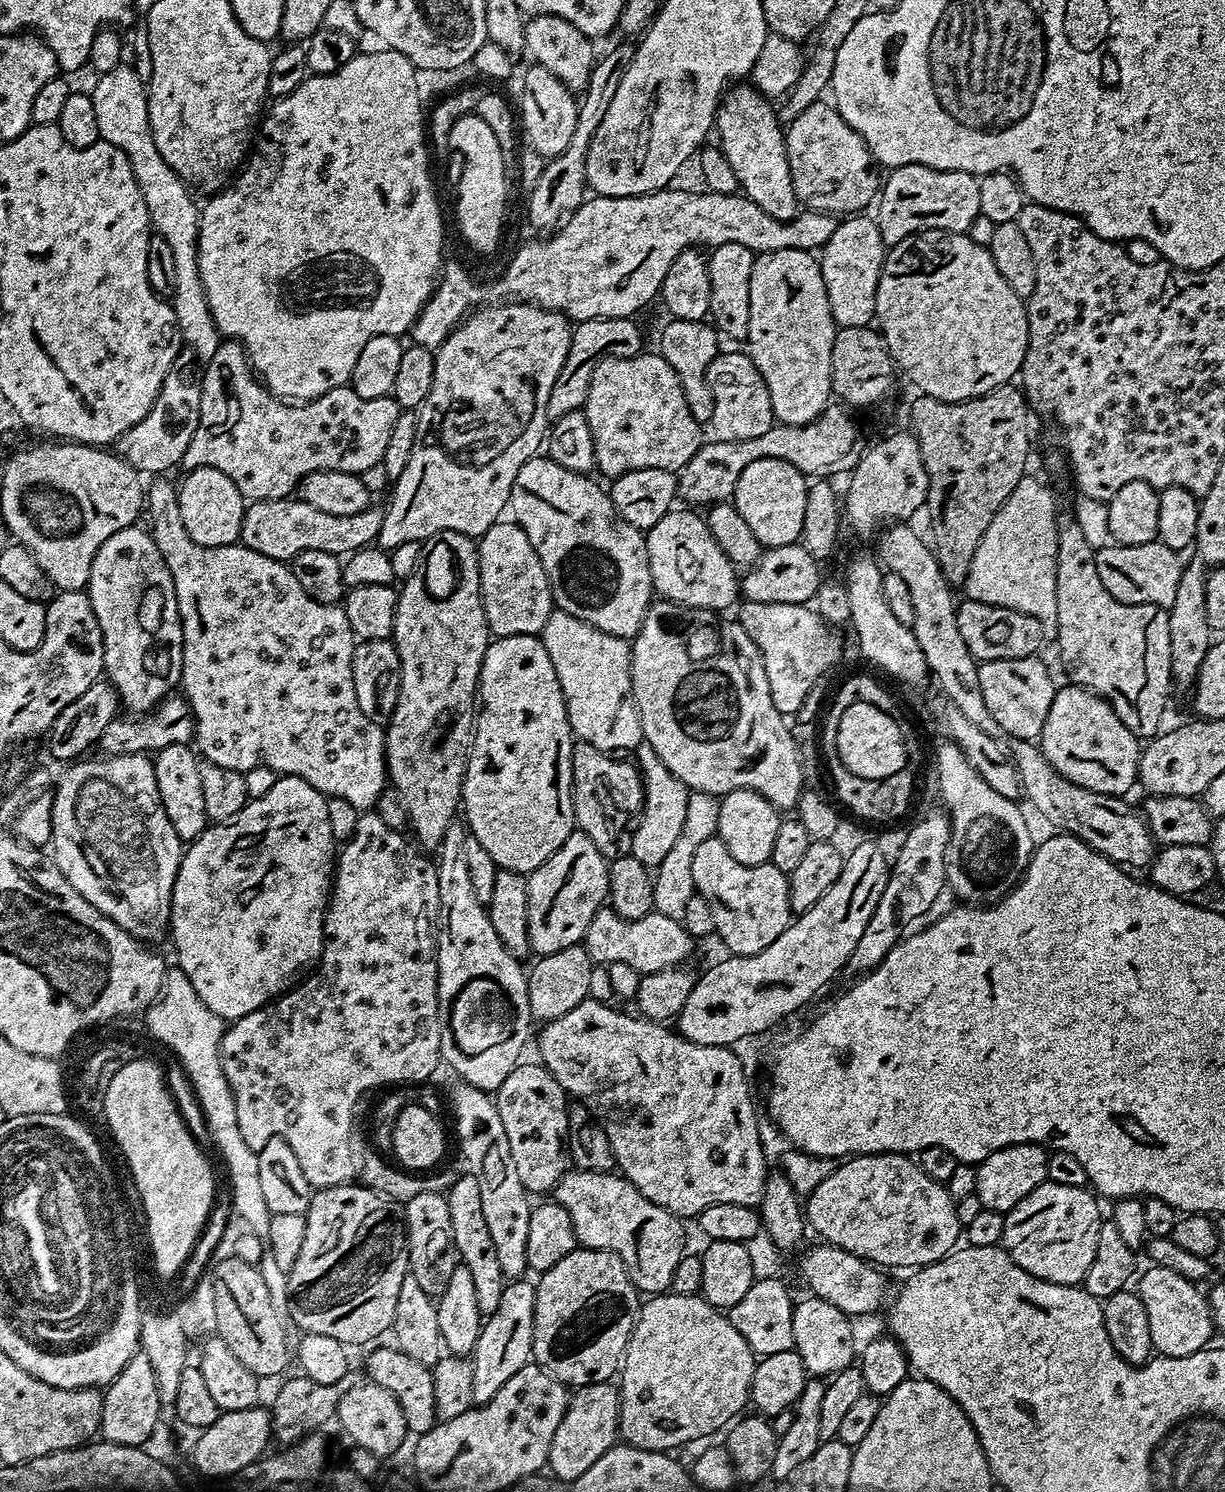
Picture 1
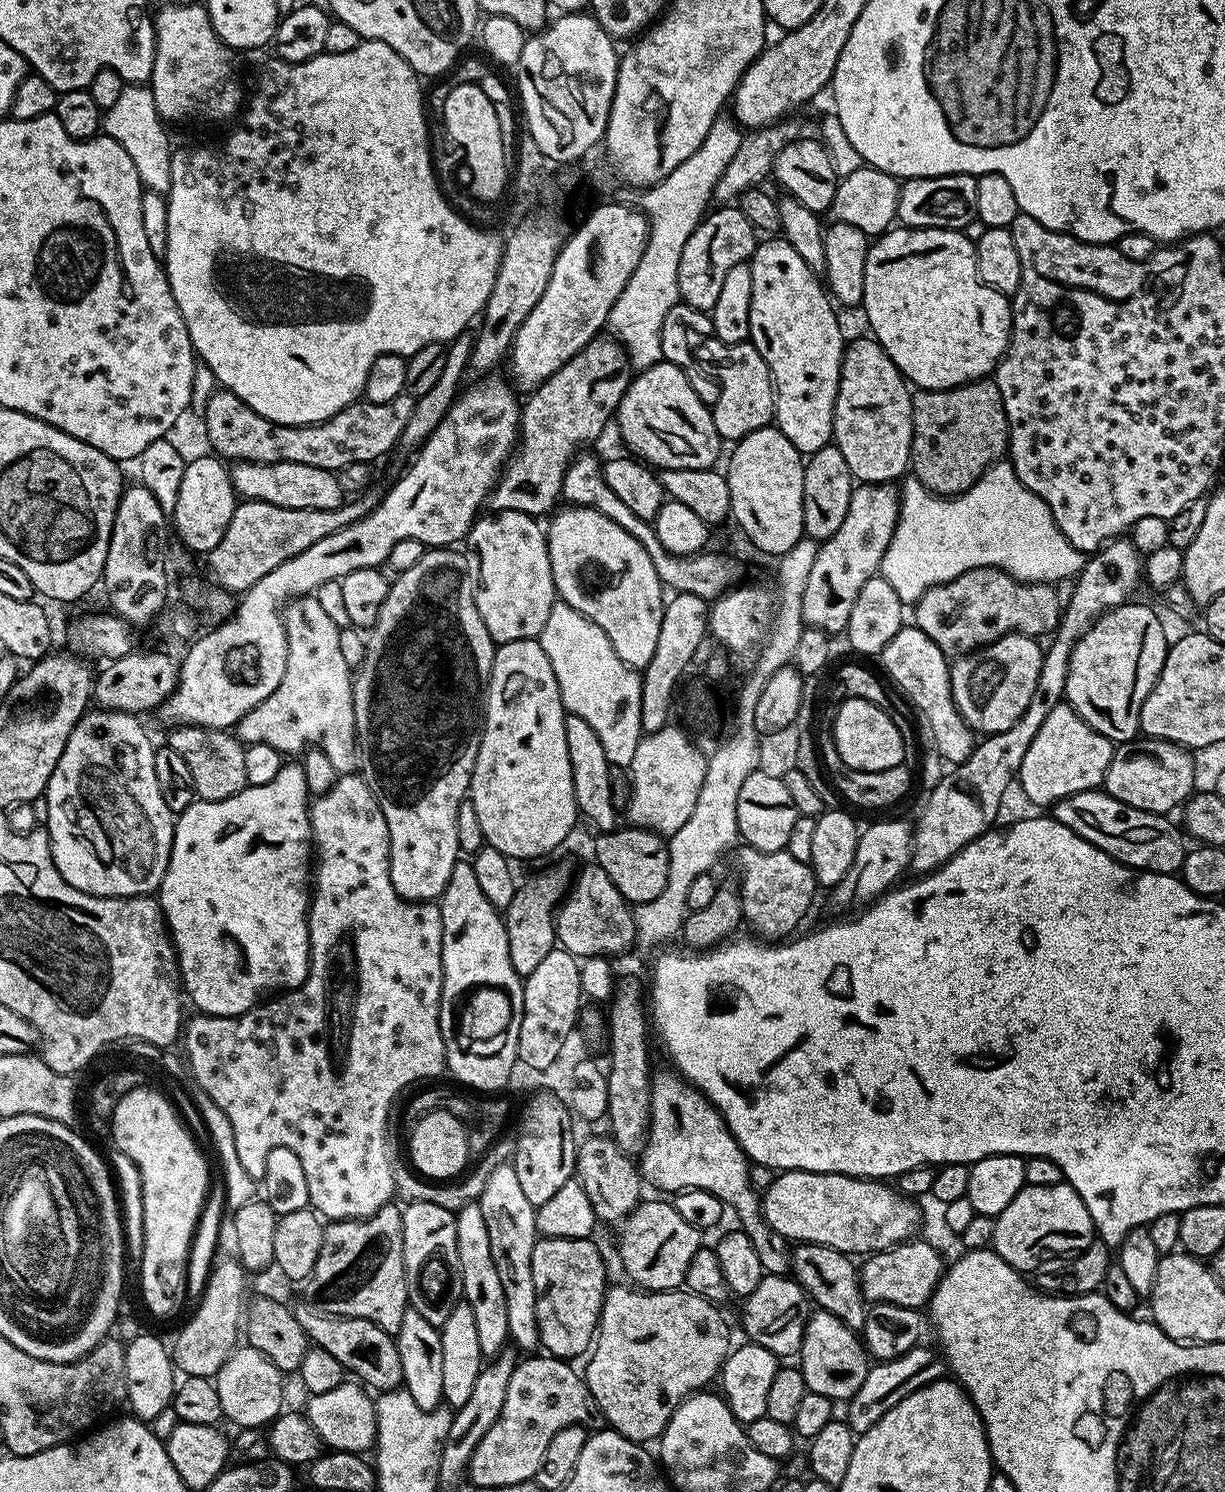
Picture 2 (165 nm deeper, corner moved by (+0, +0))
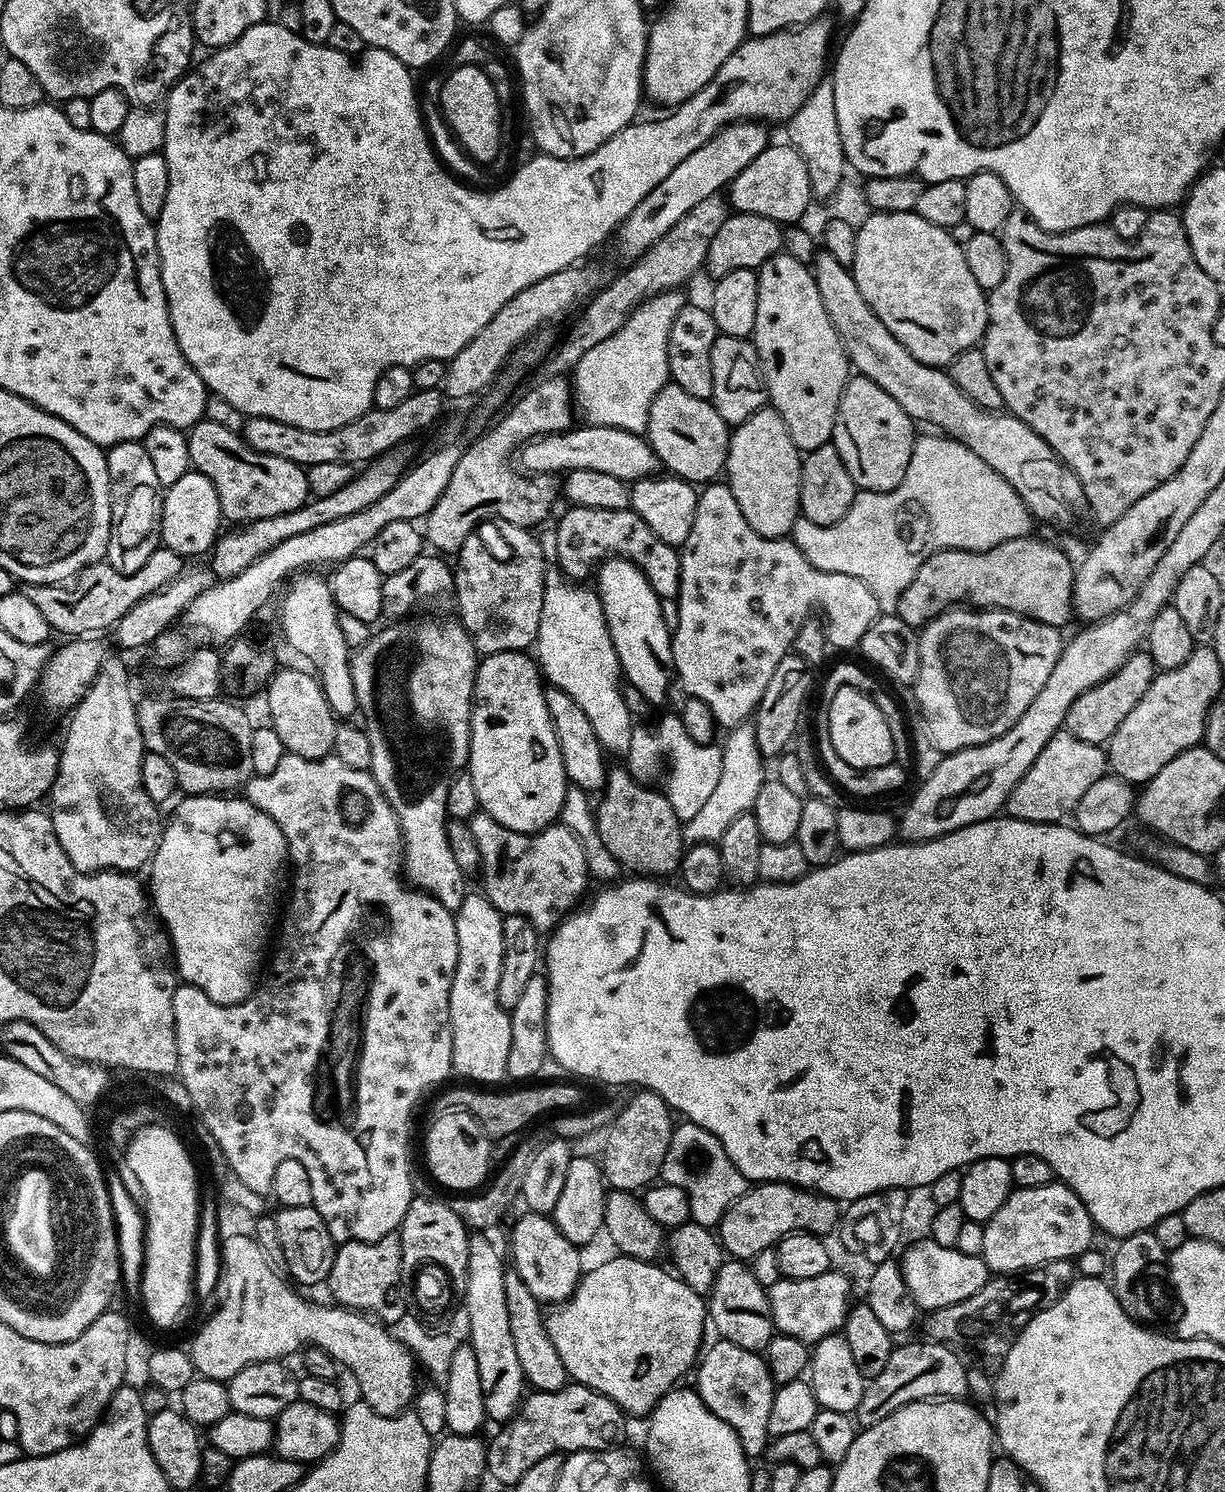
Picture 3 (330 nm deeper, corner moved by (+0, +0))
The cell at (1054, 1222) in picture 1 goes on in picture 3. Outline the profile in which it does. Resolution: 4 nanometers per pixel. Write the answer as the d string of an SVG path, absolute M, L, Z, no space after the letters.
M1063 1182L1037 1188L1016 1188L984 1224L983 1258L996 1274L1019 1274L1052 1260L1079 1258L1092 1244L1094 1222L1086 1206Z

